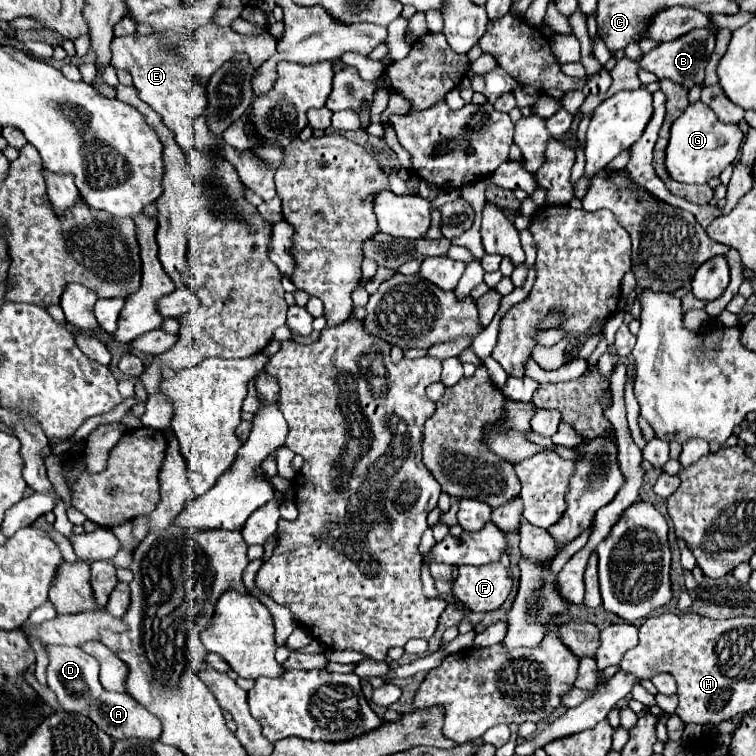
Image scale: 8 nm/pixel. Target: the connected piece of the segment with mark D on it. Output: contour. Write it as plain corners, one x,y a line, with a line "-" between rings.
48,646
48,686
50,690
56,694
58,704
66,710
66,712
76,712
76,714
88,714
88,706
104,692
100,680
98,680
98,672
100,672
100,664
86,654
82,648
74,648
74,646

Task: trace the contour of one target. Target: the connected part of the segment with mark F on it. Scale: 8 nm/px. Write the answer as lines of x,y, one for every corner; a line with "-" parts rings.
508,554
498,562
476,566
458,566
454,596
472,612
490,612
502,606
512,588

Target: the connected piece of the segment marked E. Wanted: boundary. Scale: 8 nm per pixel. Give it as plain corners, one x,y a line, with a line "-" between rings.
202,26
196,28
190,34
190,40
186,44
174,46
174,48
164,48
160,44
160,36
122,36
122,38
114,38
110,44
112,50
112,66
116,70
128,70
134,78
134,86
138,90
140,100
144,100
148,106
152,106
160,116
162,122
174,132
176,142
182,146
182,150
190,152
192,150
192,120
196,114
196,88
200,88
202,92
206,92
206,80
208,76
212,76
212,72
216,72
220,68
220,64
224,64
226,60
230,60
236,52
244,52
250,56
252,66
258,68
260,64
264,64
274,52
276,52
276,40
272,36
240,36
238,32
234,32
232,28
220,28
220,26

